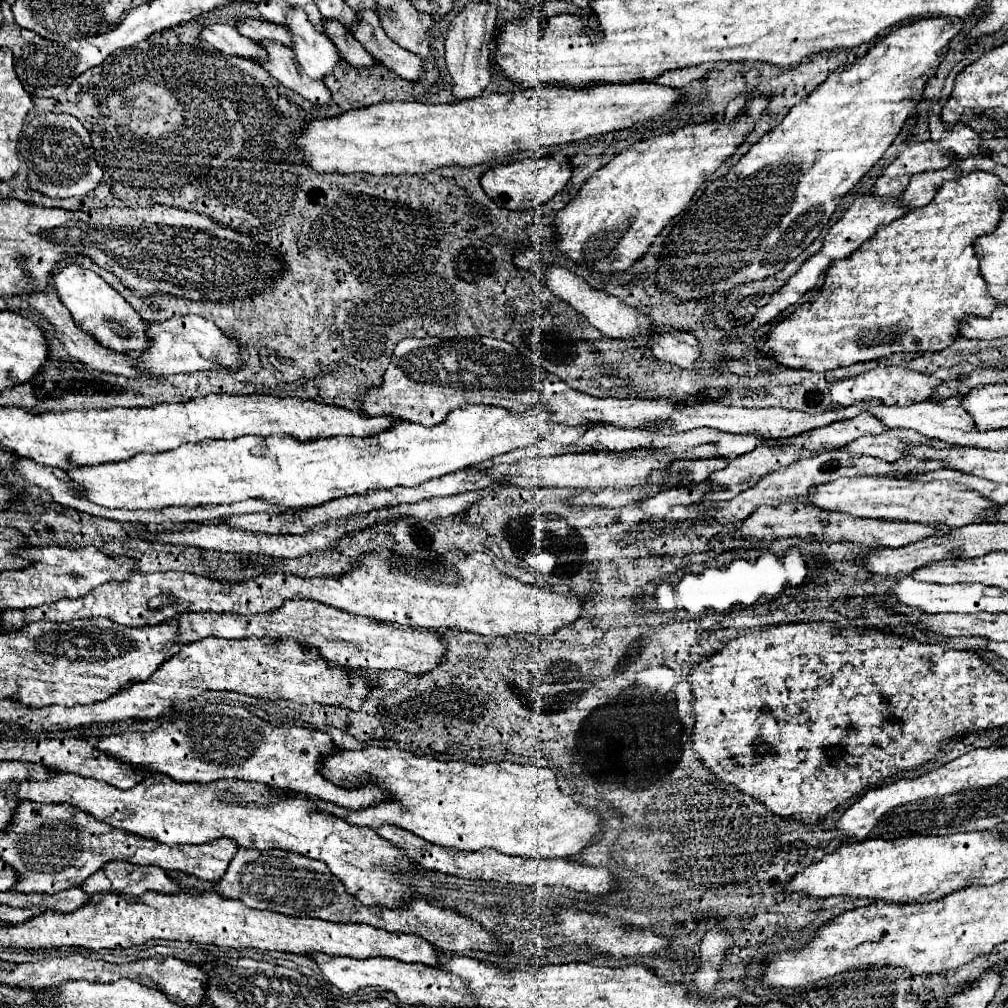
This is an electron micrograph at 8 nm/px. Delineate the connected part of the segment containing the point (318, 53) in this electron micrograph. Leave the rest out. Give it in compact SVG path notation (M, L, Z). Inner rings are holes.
M288 6L284 16L286 16L286 28L292 34L292 50L296 54L300 68L310 78L320 80L332 74L336 64L340 62L338 50L332 44L332 40L310 24L308 16L300 6Z

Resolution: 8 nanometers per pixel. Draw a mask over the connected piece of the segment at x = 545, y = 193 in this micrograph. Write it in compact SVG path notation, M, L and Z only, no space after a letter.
M542 156L542 158L522 158L510 164L498 164L490 168L480 184L484 192L490 196L494 204L506 210L528 210L546 204L554 194L558 194L566 182L570 180L570 164L566 160L556 160L552 156Z

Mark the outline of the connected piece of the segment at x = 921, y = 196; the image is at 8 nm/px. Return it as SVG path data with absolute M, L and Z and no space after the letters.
M948 166L948 168L942 168L942 170L926 170L926 172L920 172L916 174L906 192L902 194L902 202L908 206L906 210L912 210L912 208L920 208L920 206L926 206L932 202L936 190L946 182L946 180L952 180L956 178L956 174L960 172L960 168L956 166Z

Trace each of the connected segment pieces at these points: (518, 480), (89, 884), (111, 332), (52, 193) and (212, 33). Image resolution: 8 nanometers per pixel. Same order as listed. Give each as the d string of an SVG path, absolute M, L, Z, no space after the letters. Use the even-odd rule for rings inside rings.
M592 452L592 454L562 454L562 456L550 456L550 458L536 458L536 460L524 460L520 464L510 464L510 466L496 466L488 470L488 474L504 474L506 482L514 482L518 486L530 486L530 488L542 488L542 486L552 486L552 488L578 488L578 490L598 490L606 486L638 486L648 482L650 474L654 470L666 469L673 473L682 472L685 468L690 472L690 477L679 486L688 486L707 482L716 470L726 467L728 460L725 458L686 460L671 457L670 454L648 454L648 456L626 456L626 458L616 458L608 456L606 452Z
M98 870L96 874L92 874L90 878L86 878L80 886L86 894L98 894L98 892L108 892L110 890L110 882L108 878L102 874L102 870Z
M78 264L64 266L54 274L54 284L62 304L70 310L76 326L86 334L94 336L102 346L116 352L140 352L148 348L146 324L136 310L98 274Z
M46 112L26 124L18 138L18 152L28 166L28 186L48 198L72 198L94 190L102 180L88 130L70 114Z
M208 24L200 32L200 40L212 44L220 52L232 54L232 56L242 56L242 58L260 58L260 46L252 42L250 38L244 38L234 26L226 24Z

